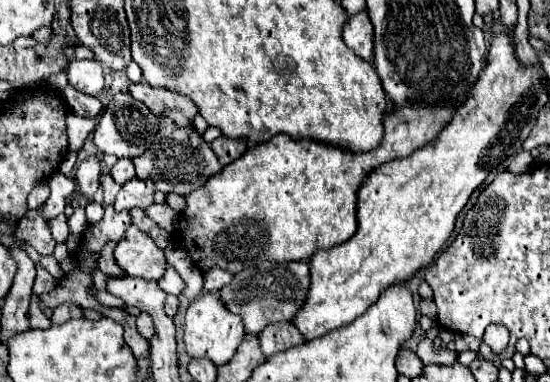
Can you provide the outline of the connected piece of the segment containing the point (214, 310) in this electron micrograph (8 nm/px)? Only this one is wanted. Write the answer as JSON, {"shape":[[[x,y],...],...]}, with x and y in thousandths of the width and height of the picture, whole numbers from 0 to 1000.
{"shape":[[[375,767],[356,777],[338,809],[338,851],[335,851],[335,903],[345,935],[375,935],[393,955],[415,950],[444,887],[447,866],[440,856],[440,830],[411,814],[411,798],[400,788],[400,772]]]}

